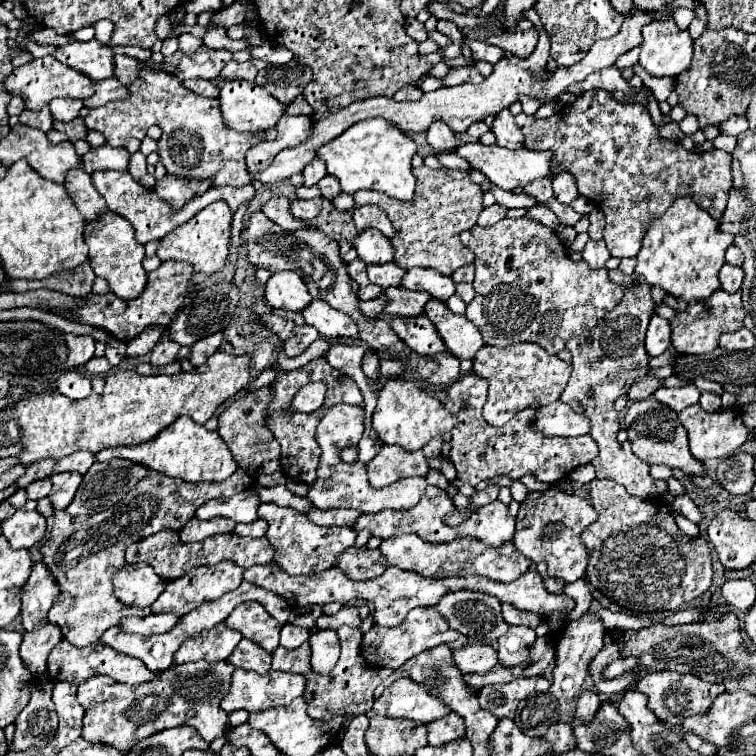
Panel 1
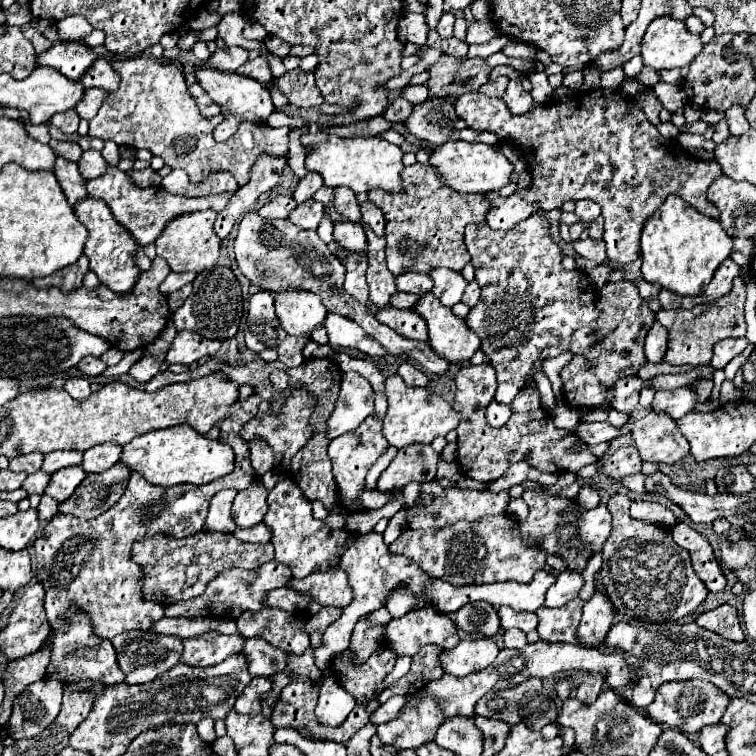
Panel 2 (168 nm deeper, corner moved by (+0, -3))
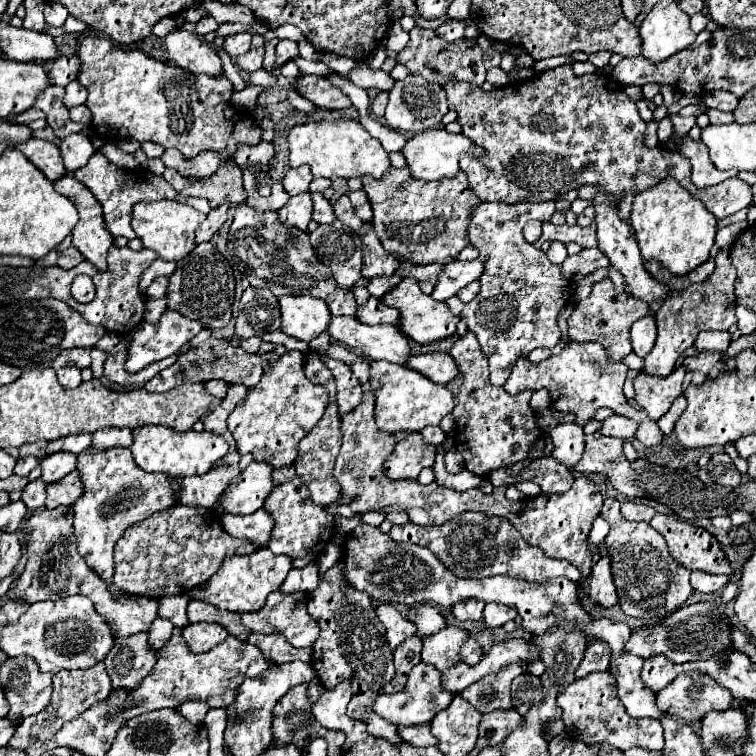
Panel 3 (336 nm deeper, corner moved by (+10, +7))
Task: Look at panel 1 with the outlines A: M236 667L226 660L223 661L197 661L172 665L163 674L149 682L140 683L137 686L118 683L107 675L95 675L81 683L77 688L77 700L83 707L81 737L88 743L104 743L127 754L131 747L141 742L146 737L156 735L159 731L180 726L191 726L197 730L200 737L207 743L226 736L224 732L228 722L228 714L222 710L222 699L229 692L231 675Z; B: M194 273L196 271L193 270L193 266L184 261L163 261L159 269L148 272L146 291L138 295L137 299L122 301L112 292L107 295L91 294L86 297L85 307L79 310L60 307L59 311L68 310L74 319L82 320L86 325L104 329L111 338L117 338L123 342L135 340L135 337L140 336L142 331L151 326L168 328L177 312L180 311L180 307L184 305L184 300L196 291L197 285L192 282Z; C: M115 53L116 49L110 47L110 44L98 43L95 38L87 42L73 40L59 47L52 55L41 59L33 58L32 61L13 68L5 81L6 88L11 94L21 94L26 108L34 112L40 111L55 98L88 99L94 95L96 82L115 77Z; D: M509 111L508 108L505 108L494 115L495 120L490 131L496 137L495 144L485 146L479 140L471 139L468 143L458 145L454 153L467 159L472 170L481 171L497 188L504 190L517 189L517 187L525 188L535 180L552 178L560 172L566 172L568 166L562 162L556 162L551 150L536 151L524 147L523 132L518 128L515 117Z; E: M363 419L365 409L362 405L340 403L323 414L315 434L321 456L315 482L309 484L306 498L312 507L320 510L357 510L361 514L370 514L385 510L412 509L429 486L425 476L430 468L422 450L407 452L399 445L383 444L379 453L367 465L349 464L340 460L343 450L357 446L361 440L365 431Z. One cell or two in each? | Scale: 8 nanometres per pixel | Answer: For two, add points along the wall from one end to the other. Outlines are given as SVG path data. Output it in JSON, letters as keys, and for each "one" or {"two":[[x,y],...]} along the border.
{"A":"one","B":"one","C":{"two":[[52,55],[60,62],[65,62],[96,81]]},"D":{"two":[[495,144],[511,148],[523,147]]},"E":{"two":[[365,465],[365,477],[374,488],[383,488],[407,476],[424,476]]}}

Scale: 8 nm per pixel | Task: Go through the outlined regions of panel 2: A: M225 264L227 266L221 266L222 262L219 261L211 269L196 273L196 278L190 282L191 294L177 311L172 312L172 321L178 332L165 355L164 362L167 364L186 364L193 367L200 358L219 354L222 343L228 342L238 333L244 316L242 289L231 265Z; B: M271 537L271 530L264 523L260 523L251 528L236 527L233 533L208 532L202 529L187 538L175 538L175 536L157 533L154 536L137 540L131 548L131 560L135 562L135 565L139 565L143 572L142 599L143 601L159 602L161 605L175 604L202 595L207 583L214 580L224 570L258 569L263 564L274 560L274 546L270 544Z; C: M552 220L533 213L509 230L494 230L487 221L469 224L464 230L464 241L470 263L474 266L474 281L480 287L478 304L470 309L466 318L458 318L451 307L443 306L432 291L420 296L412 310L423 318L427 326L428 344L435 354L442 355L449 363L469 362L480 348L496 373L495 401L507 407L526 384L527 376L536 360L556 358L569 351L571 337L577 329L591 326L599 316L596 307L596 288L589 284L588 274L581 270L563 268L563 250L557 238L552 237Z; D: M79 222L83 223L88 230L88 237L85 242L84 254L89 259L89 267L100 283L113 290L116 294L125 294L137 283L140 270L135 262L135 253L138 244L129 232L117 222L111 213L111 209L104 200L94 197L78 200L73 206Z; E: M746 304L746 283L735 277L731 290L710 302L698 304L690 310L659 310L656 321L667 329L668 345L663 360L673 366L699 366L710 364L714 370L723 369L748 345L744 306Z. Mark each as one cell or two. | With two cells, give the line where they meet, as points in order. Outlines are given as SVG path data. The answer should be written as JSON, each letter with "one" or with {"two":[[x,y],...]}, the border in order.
{"A":{"two":[[178,331],[181,329],[191,329],[204,337],[215,338],[222,342]]},"B":{"two":[[232,535],[241,541],[269,543]]},"C":{"two":[[464,318],[465,324],[479,338],[480,347]]},"D":"one","E":{"two":[[743,337],[726,338],[717,341],[712,346],[710,363]]}}

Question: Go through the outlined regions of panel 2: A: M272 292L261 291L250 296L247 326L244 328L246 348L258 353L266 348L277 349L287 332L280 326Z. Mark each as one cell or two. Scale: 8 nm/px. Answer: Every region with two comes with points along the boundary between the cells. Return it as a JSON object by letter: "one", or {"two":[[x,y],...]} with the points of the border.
{"A":"one"}

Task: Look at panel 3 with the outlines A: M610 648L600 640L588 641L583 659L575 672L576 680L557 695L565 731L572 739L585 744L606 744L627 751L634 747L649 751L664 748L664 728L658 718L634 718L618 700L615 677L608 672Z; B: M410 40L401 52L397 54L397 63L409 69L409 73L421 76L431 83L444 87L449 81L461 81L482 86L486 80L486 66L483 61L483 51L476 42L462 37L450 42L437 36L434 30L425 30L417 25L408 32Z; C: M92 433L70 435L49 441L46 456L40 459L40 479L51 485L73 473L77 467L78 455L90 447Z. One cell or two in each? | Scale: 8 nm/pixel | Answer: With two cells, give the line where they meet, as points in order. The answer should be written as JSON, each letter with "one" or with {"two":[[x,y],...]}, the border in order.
{"A":{"two":[[607,671],[591,672],[576,679]]},"B":"one","C":{"two":[[46,455],[58,451],[75,453],[77,455]]}}

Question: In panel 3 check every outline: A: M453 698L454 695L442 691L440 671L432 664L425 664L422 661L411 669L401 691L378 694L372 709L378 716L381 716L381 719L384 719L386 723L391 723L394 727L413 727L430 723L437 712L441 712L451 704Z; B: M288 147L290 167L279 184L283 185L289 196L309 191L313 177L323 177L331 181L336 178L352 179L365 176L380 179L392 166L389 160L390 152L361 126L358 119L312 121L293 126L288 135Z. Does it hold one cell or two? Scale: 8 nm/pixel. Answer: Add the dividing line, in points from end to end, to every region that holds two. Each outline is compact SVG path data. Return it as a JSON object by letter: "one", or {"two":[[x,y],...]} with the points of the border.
{"A":"one","B":{"two":[[290,167],[296,167],[304,163],[310,169],[313,176]]}}

